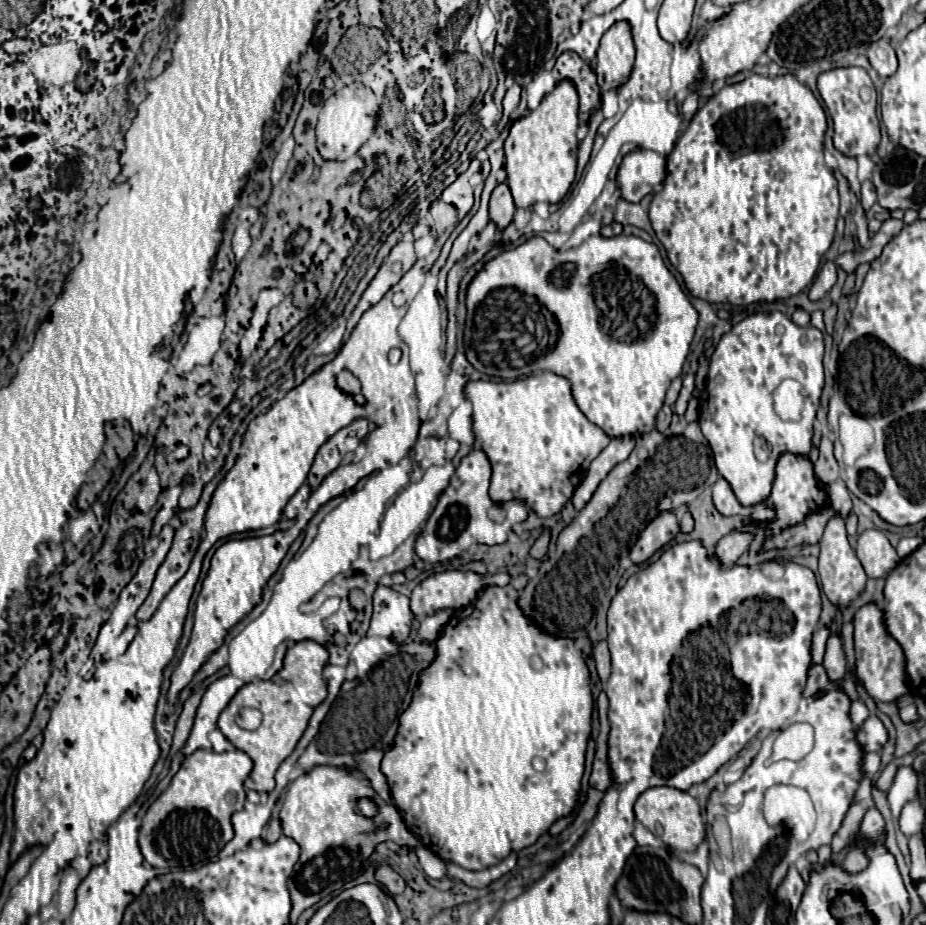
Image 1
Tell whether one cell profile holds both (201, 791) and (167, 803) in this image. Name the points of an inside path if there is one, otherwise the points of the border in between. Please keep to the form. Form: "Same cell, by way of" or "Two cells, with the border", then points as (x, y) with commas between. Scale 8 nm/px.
Same cell, by way of (180, 797)

